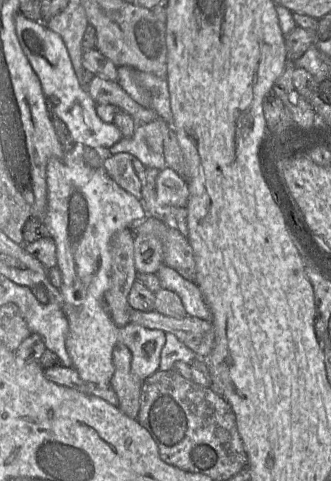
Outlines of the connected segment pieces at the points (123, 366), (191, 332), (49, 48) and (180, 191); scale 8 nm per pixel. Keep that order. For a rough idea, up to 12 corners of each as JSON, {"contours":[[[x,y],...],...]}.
{"contours":[[[113,349],[110,384],[118,408],[137,419],[143,381],[131,372],[131,352]],[[131,310],[130,322],[175,335],[198,357],[214,348],[210,321]],[[20,12],[16,36],[48,110],[77,145],[123,138],[103,122],[62,38]],[[168,167],[157,176],[159,204],[186,207],[186,181]]]}

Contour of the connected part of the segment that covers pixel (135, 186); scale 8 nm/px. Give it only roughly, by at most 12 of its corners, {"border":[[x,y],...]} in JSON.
{"border":[[128,153],[102,164],[119,187],[142,199],[146,167]]}

